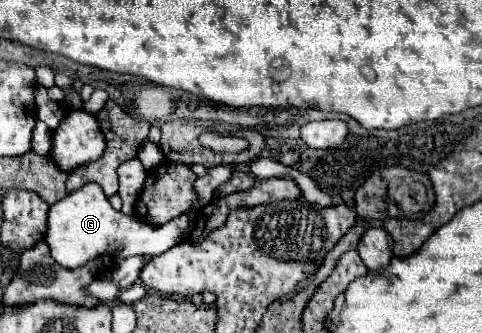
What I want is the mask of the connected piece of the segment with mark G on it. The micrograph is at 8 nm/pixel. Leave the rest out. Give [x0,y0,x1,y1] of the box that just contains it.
[44,182,192,268]

